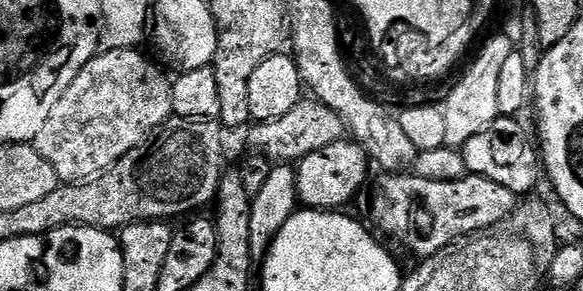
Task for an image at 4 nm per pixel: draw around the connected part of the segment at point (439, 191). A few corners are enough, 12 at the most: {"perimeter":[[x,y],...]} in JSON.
{"perimeter":[[384,174],[372,212],[427,258],[502,222],[517,193],[471,174]]}

